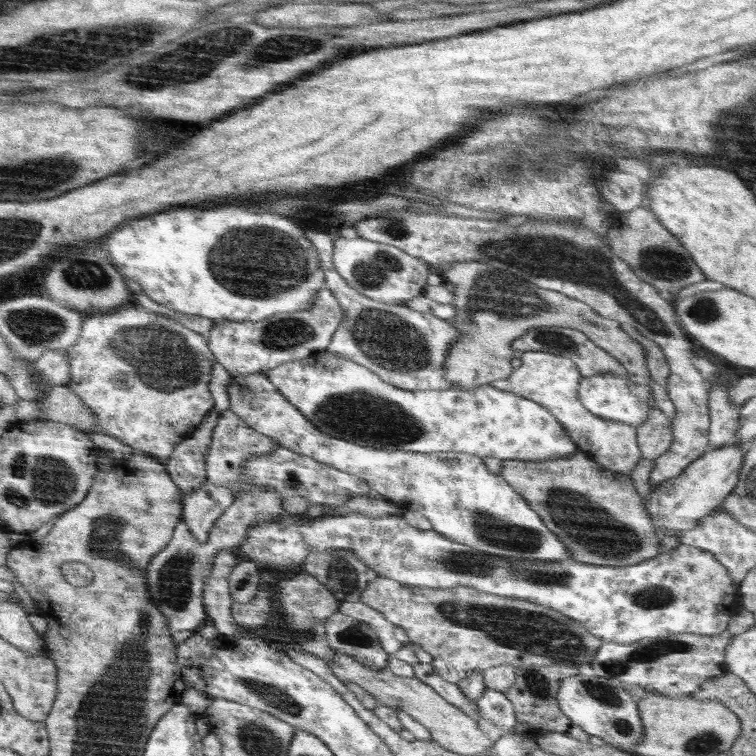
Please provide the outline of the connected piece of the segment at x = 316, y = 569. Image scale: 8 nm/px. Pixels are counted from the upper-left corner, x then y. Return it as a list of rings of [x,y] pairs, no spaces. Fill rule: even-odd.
[[[350,549],[332,553],[312,552],[302,564],[304,572],[312,574],[340,601],[344,596],[362,592],[368,585],[367,566]]]

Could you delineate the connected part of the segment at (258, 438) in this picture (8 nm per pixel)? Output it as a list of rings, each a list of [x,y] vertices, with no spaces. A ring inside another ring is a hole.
[[[229,409],[222,411],[219,414],[218,423],[216,423],[216,427],[212,431],[212,441],[208,445],[208,453],[204,457],[206,472],[208,472],[206,478],[216,485],[236,485],[236,481],[240,481],[242,475],[246,475],[242,470],[242,465],[250,457],[268,454],[270,451],[274,451],[276,447],[278,447],[278,444],[273,439],[250,428],[232,411]],[[240,471],[242,471],[242,474],[240,474]]]

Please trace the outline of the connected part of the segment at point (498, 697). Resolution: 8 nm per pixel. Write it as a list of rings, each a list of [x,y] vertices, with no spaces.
[[[485,688],[476,701],[476,722],[478,728],[494,740],[510,735],[517,724],[514,706],[504,693]]]

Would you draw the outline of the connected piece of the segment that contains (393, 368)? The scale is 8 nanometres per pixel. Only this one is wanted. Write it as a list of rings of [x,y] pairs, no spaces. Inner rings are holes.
[[[308,230],[305,234],[320,257],[321,270],[325,275],[323,289],[330,290],[344,311],[344,318],[324,351],[366,366],[368,370],[378,374],[382,381],[404,390],[443,391],[454,388],[444,378],[444,359],[448,347],[459,338],[450,321],[418,312],[402,304],[384,305],[359,294],[340,277],[333,266],[334,247],[329,232]]]

